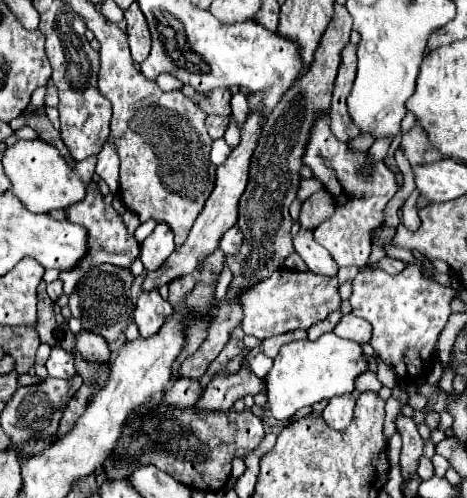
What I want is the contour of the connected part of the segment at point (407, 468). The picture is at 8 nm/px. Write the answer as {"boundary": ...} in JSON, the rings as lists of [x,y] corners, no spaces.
{"boundary":[[[397,415],[395,427],[403,439],[403,459],[401,459],[401,475],[403,479],[409,479],[411,473],[415,473],[419,457],[423,455],[423,439],[419,437],[417,425],[411,423],[409,417]]]}

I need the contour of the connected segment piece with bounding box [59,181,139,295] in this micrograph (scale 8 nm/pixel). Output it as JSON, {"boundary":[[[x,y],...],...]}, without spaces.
{"boundary":[[[91,181],[88,185],[85,199],[79,201],[79,203],[73,203],[71,207],[67,207],[65,213],[67,213],[67,221],[77,223],[77,225],[83,225],[83,227],[87,229],[87,243],[89,243],[89,251],[87,251],[87,255],[79,261],[79,265],[73,267],[73,269],[69,269],[69,271],[63,271],[63,273],[59,275],[59,279],[63,281],[63,291],[65,291],[67,295],[73,291],[73,287],[77,285],[77,281],[89,271],[91,265],[111,263],[111,265],[117,265],[117,267],[129,267],[129,265],[133,263],[133,259],[139,255],[139,245],[137,245],[135,237],[127,233],[125,223],[123,223],[123,219],[117,215],[117,211],[115,211],[111,205],[105,207],[103,195],[94,181]]]}

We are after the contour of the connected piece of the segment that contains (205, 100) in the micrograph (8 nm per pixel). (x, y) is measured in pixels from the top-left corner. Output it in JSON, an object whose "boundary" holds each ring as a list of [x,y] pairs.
{"boundary":[[[219,89],[219,91],[209,91],[207,95],[203,95],[199,99],[199,107],[205,113],[213,113],[213,115],[231,115],[231,107],[229,107],[229,99],[231,93],[229,89]]]}

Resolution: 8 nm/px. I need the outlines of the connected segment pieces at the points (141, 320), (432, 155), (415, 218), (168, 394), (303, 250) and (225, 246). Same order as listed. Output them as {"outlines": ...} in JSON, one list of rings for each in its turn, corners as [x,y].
{"outlines":[[[[157,289],[143,291],[137,299],[137,309],[135,309],[135,323],[139,325],[141,337],[151,337],[155,335],[161,325],[165,323],[167,315],[171,315],[173,307],[159,295]]],[[[415,125],[411,131],[403,133],[401,151],[405,153],[409,163],[433,163],[433,161],[439,161],[443,157],[439,151],[435,151],[427,143],[427,135],[419,125]]],[[[415,189],[401,209],[403,224],[412,232],[417,231],[421,225],[418,209],[416,208],[416,200],[418,197],[419,191]]],[[[181,377],[181,379],[175,379],[169,389],[165,389],[161,403],[169,407],[193,407],[199,397],[201,397],[199,381]]],[[[301,229],[299,235],[293,239],[295,251],[299,257],[307,263],[310,271],[315,271],[319,275],[334,276],[339,270],[335,259],[327,253],[327,250],[313,239],[313,231]]],[[[233,225],[233,227],[221,237],[219,247],[221,247],[221,251],[229,257],[229,255],[237,255],[237,253],[239,253],[241,243],[243,243],[243,235],[241,235],[241,231]]]]}

